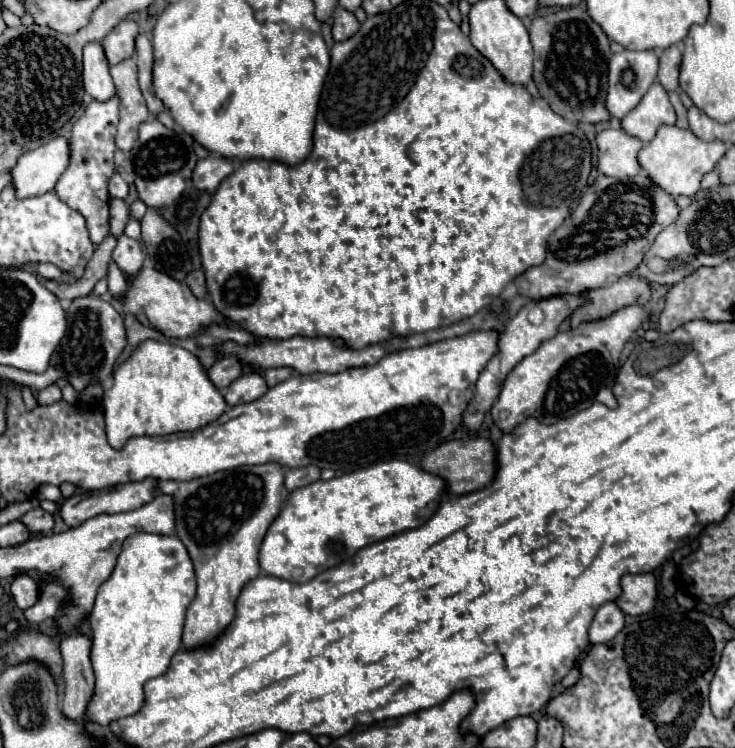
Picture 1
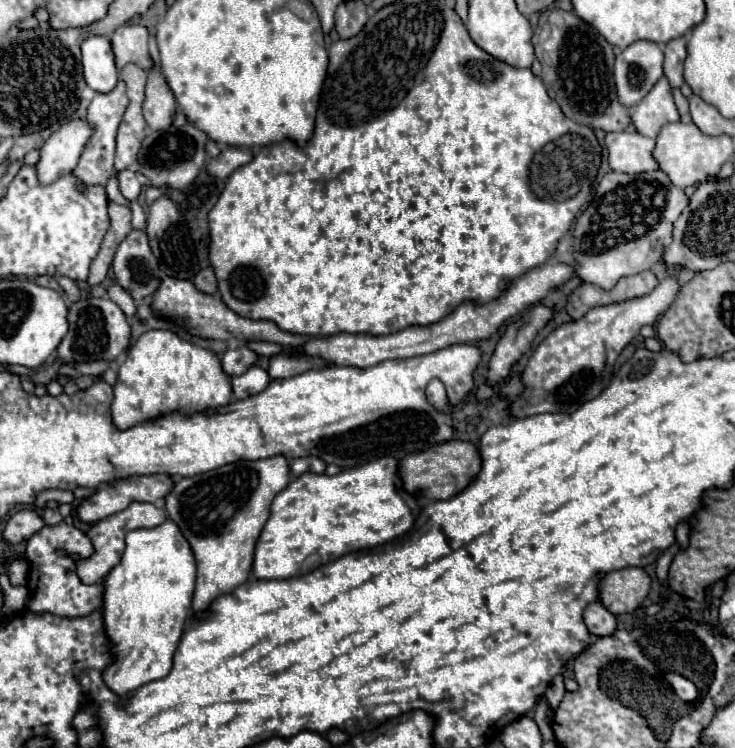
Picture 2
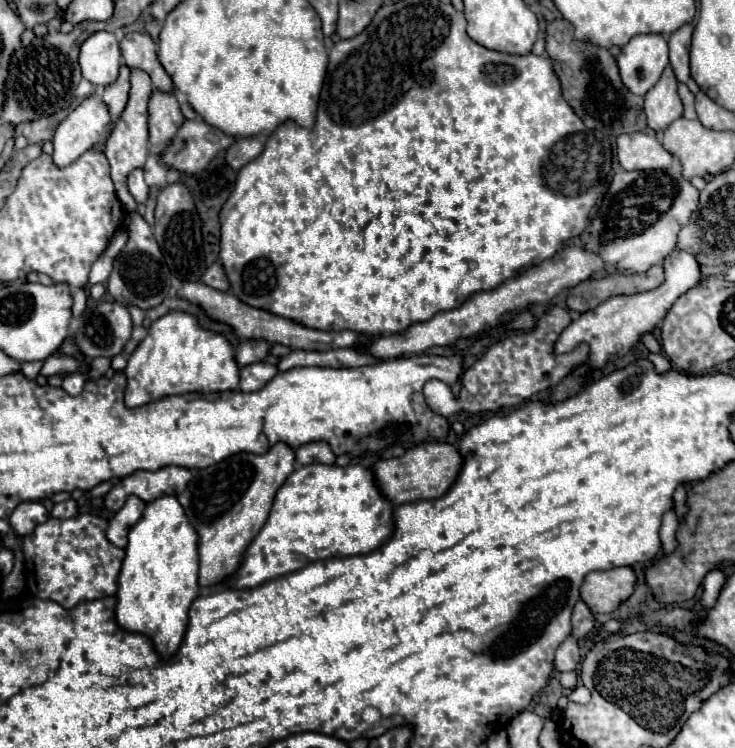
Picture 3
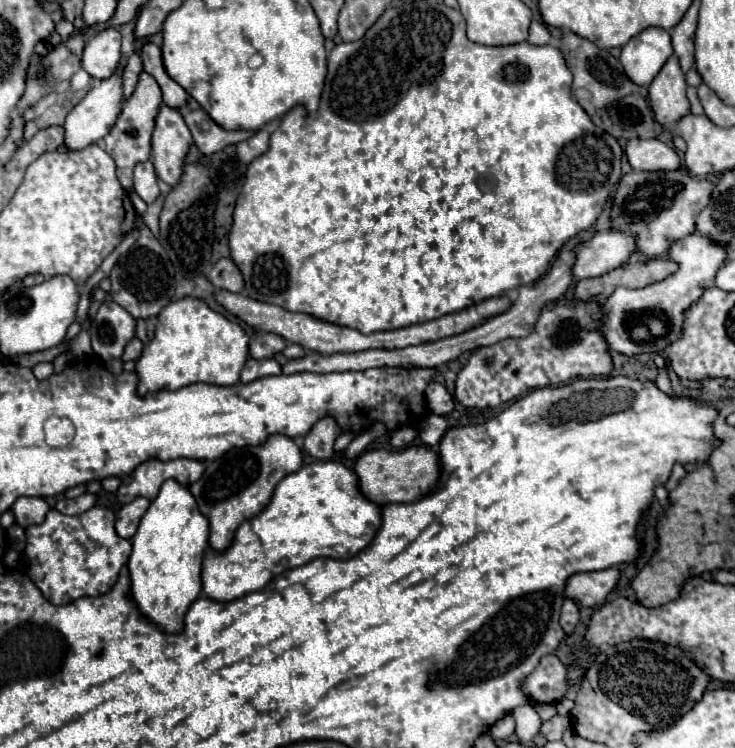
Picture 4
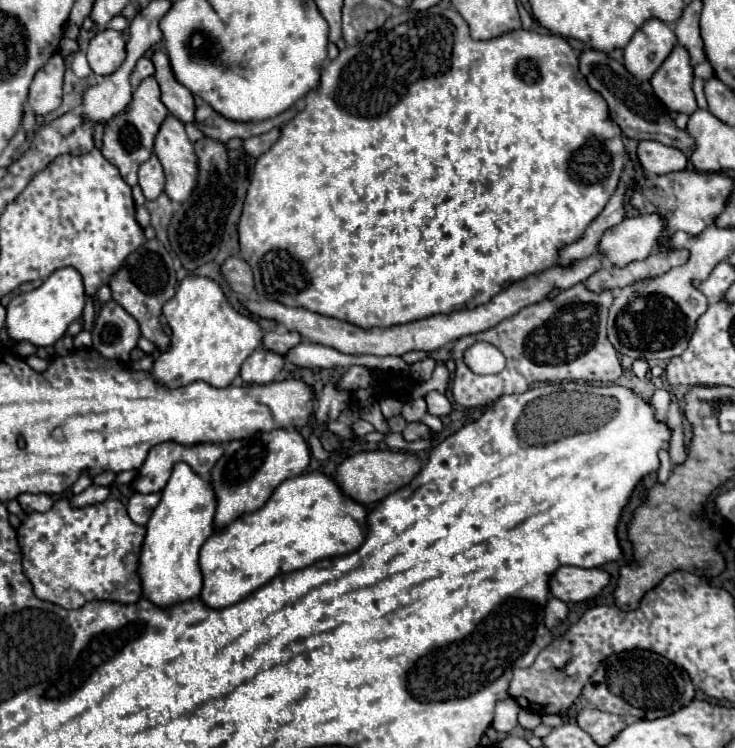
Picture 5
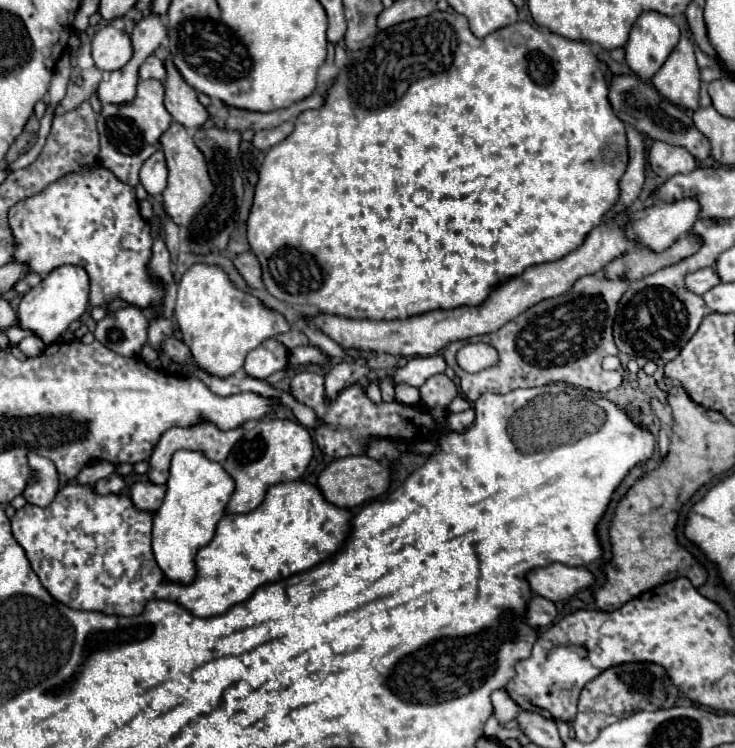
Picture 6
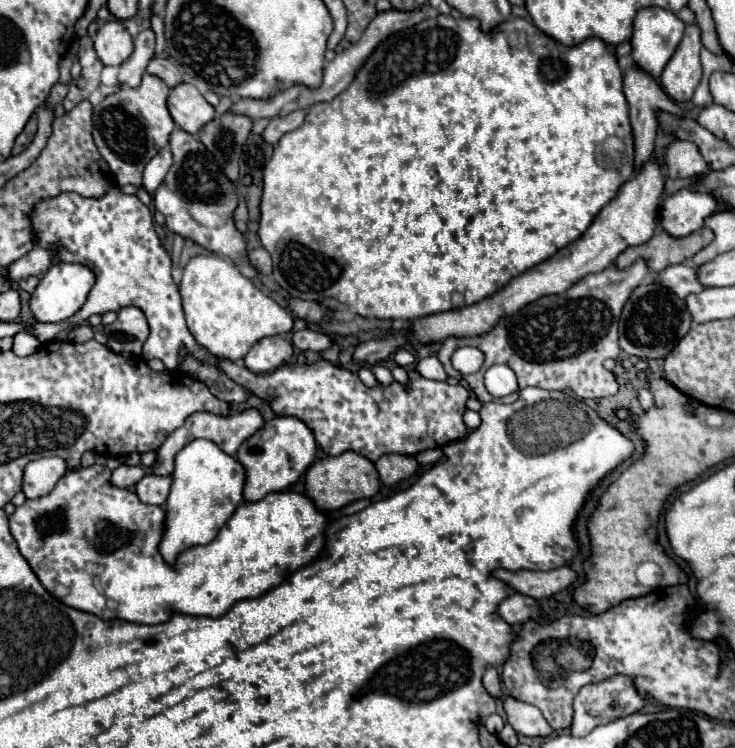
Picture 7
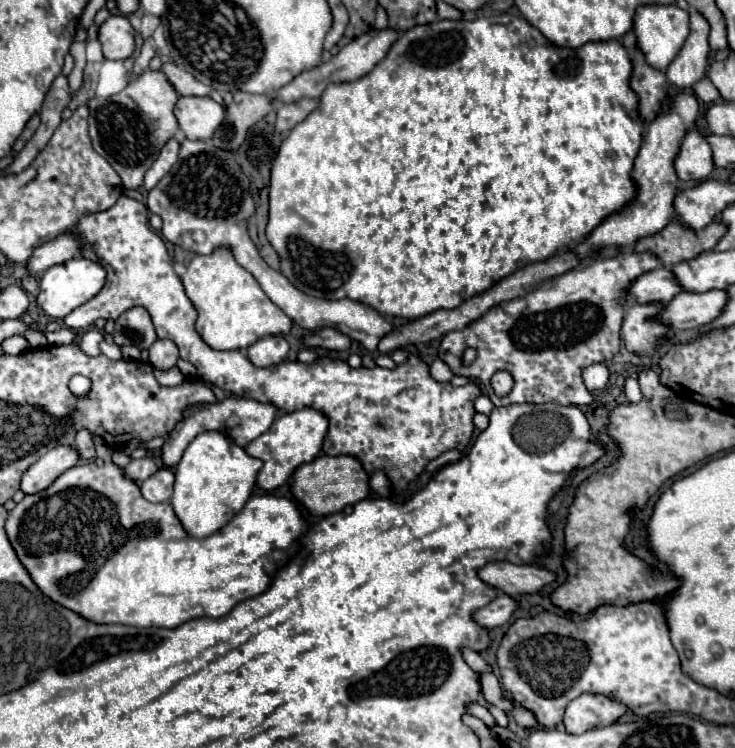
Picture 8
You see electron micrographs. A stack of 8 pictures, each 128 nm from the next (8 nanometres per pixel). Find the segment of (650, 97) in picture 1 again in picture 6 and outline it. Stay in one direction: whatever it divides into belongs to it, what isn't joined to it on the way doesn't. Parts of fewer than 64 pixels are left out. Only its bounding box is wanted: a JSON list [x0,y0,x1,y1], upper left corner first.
[652,34,700,108]

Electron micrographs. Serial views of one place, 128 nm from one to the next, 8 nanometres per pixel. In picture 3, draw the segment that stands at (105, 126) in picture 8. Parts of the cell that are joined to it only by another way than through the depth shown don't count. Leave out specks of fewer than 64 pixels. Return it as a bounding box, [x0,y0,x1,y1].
[104,68,154,210]

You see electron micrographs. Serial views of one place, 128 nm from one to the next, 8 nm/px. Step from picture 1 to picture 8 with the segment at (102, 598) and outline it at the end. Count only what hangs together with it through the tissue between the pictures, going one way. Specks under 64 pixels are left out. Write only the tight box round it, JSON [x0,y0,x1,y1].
[172,430,262,538]

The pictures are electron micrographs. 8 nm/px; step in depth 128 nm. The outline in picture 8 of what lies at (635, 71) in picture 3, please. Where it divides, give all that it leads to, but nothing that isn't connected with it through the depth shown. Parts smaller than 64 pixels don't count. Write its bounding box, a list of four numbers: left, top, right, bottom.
[634,4,690,70]

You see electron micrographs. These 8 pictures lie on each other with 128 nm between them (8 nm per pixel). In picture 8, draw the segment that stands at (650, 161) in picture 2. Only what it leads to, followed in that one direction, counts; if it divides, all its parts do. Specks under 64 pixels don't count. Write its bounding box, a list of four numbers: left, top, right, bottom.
[674,130,714,180]

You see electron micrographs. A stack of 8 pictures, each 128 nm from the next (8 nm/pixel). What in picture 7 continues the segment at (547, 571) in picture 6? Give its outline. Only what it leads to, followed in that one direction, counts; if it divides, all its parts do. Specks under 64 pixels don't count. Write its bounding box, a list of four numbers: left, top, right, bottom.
[492,566,576,600]

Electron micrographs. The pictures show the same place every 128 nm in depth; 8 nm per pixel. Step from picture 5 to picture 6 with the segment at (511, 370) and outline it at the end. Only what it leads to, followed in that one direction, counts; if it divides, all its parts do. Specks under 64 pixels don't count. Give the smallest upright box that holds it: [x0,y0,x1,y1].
[442,276,628,402]

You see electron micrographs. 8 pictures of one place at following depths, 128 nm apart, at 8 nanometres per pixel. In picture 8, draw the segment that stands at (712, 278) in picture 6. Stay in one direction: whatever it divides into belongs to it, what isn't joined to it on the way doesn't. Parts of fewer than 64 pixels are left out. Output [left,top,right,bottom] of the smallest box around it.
[628,268,682,304]

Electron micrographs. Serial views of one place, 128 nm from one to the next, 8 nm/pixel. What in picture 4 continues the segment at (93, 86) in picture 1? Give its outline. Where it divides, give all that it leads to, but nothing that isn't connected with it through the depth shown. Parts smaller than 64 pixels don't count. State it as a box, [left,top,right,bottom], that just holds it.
[82,28,120,78]

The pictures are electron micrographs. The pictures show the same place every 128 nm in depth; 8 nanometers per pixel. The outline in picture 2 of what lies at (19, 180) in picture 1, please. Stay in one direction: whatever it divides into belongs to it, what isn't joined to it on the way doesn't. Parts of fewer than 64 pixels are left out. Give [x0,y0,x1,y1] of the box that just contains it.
[36,118,92,184]

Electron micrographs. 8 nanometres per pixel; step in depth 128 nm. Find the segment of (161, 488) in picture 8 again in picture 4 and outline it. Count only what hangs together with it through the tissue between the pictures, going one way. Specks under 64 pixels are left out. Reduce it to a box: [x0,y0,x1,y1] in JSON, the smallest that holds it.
[116,498,150,538]

